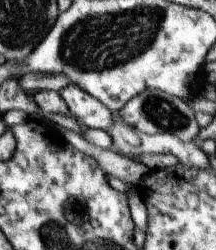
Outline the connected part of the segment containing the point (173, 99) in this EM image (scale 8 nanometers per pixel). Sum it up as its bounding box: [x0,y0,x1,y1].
[119,90,200,142]

